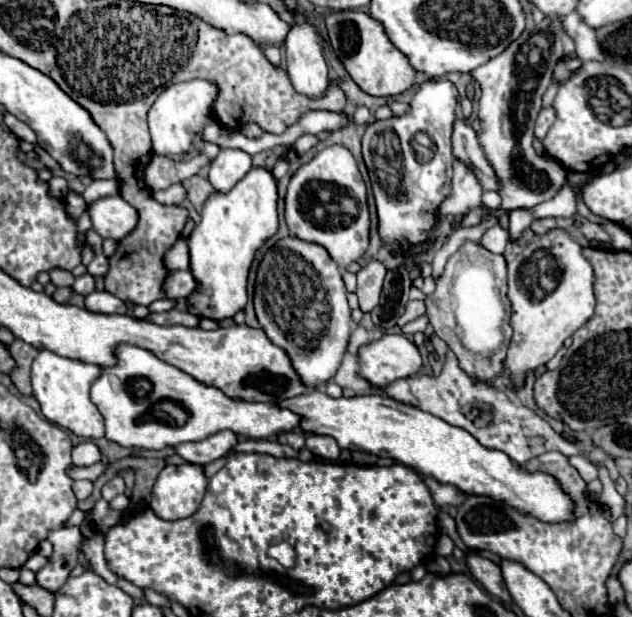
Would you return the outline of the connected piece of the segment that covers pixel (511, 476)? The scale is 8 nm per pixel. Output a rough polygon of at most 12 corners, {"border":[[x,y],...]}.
{"border":[[388,396],[278,402],[302,430],[544,522],[572,520],[556,478]]}

